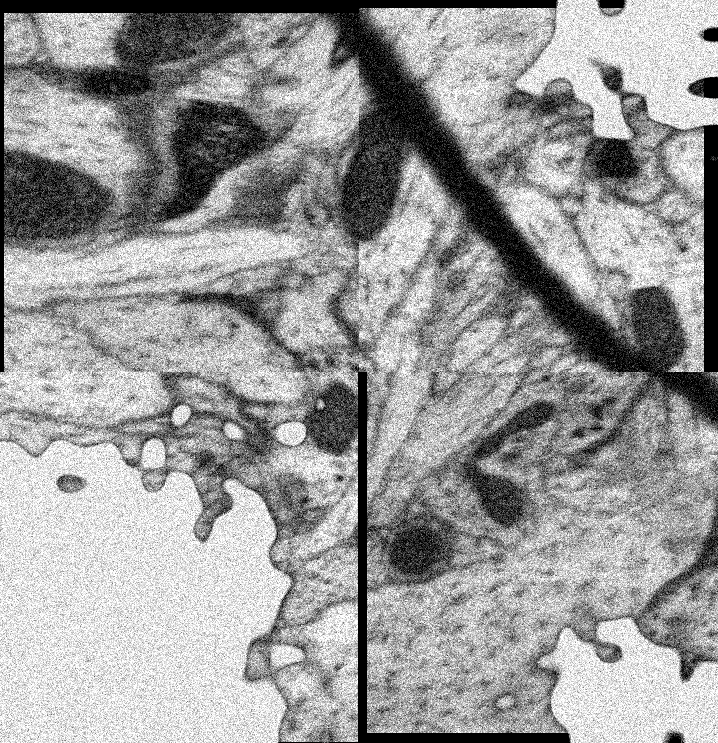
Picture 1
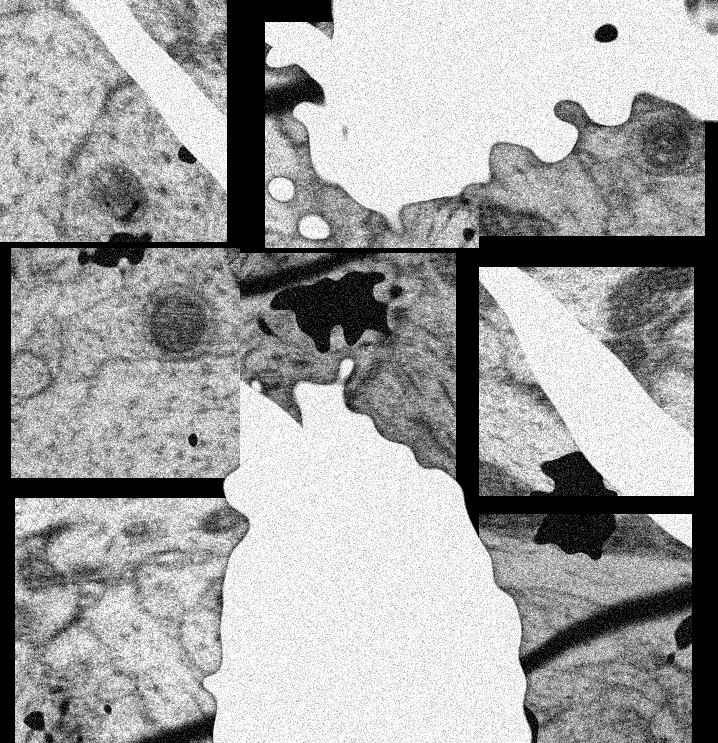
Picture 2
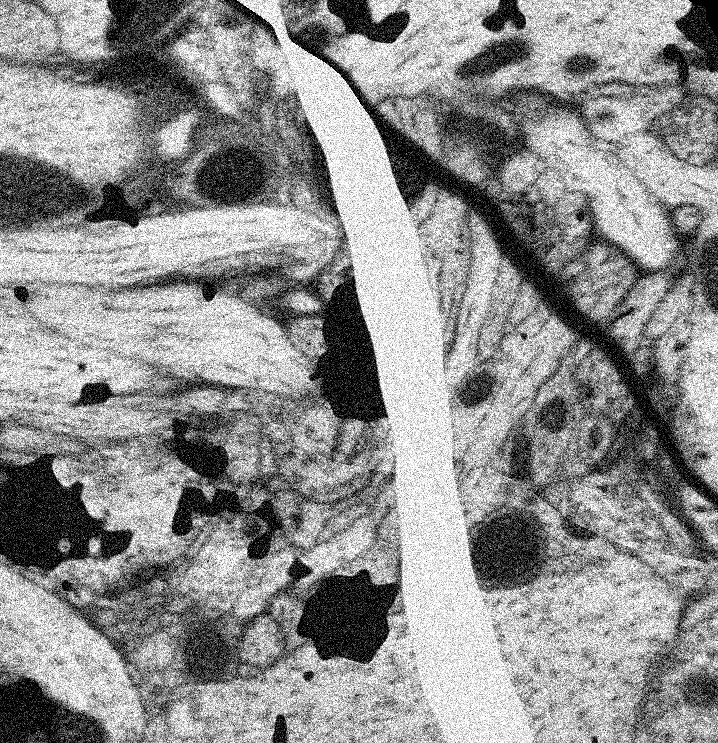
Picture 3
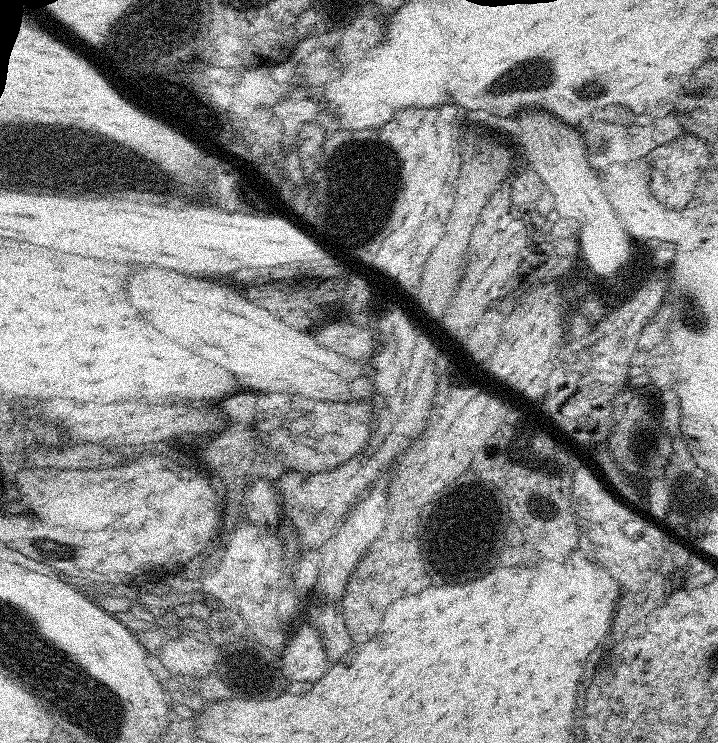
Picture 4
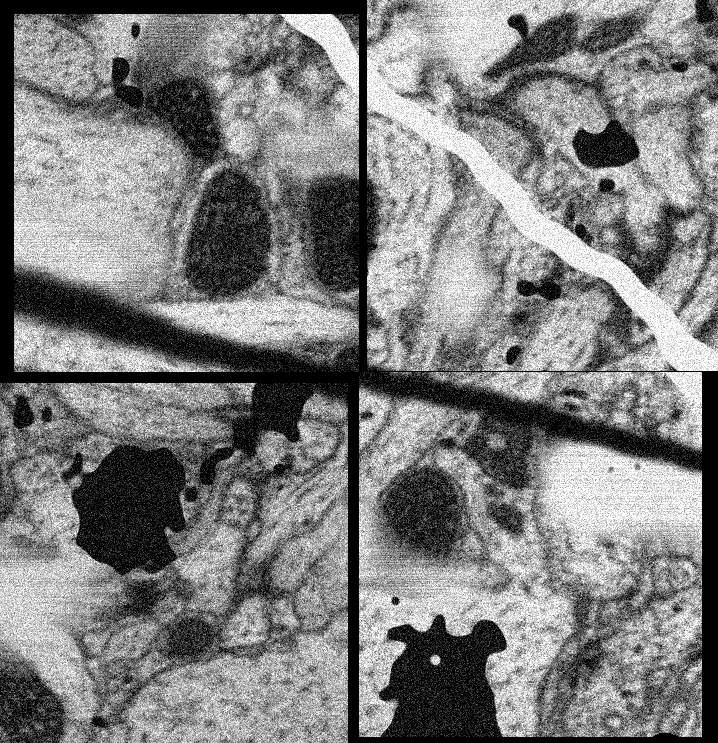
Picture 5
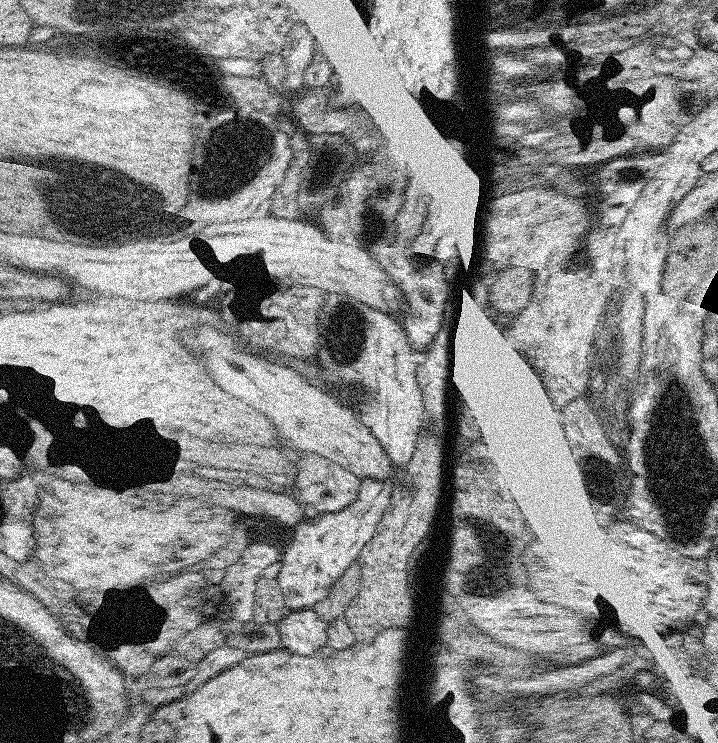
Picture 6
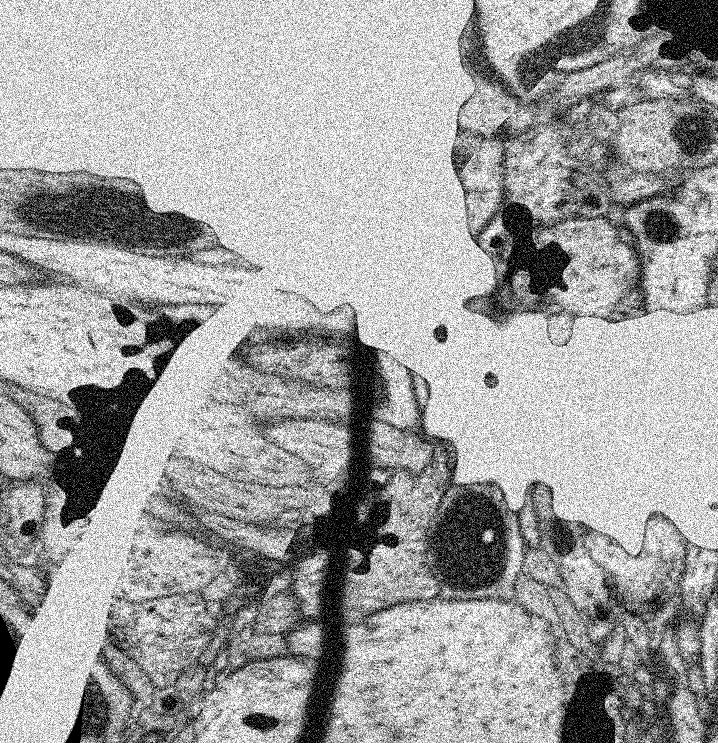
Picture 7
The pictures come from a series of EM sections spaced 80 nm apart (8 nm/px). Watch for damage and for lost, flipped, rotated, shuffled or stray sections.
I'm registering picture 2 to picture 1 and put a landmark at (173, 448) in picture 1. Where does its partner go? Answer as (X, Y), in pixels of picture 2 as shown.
(611, 697)

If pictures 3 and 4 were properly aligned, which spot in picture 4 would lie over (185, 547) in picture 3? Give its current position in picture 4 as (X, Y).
(203, 548)

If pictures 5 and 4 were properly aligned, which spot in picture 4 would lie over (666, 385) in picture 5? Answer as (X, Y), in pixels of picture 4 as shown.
(664, 356)

